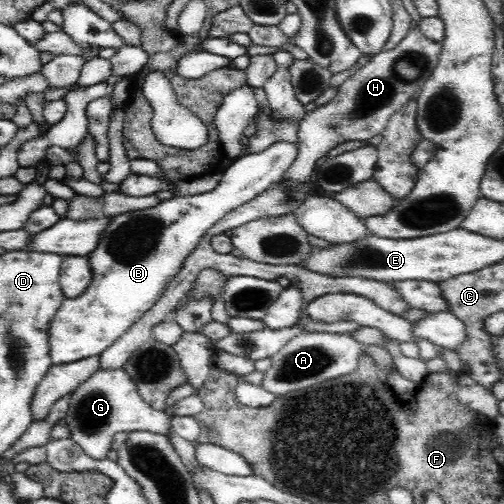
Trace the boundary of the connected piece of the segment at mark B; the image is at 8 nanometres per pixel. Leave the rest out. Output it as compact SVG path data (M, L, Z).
M276 142L259 154L250 154L236 159L230 167L221 171L223 175L214 191L210 190L194 196L174 195L170 199L161 200L154 208L122 212L112 217L104 228L96 248L86 256L92 271L90 285L80 296L72 299L64 298L50 321L48 332L51 362L54 365L63 365L102 354L132 324L140 320L142 314L146 314L160 300L168 284L182 270L186 256L196 250L198 242L204 238L204 234L211 227L214 227L214 224L283 178L296 160L298 148L300 148L298 142Z

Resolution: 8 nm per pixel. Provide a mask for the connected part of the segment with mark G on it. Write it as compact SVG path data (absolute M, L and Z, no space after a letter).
M123 368L96 370L70 394L68 406L65 418L69 437L94 460L108 458L112 438L117 433L150 431L168 437L168 431L171 430L171 418L143 400L134 381Z

